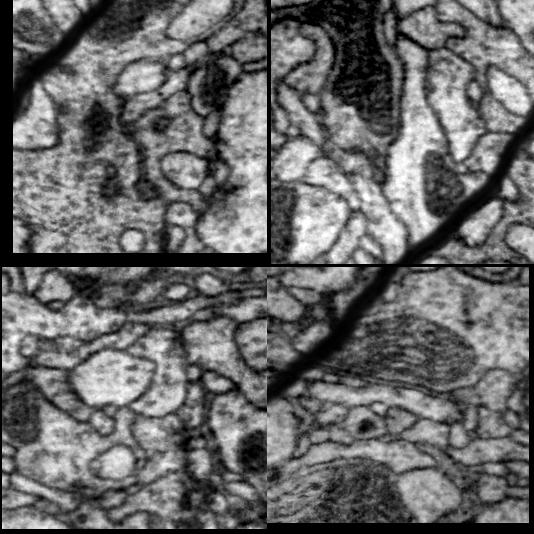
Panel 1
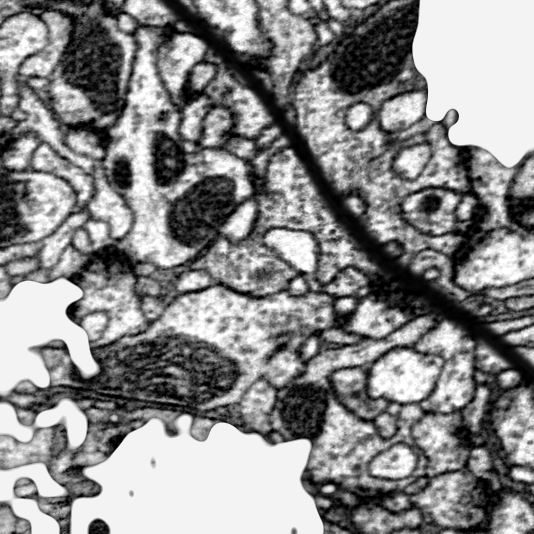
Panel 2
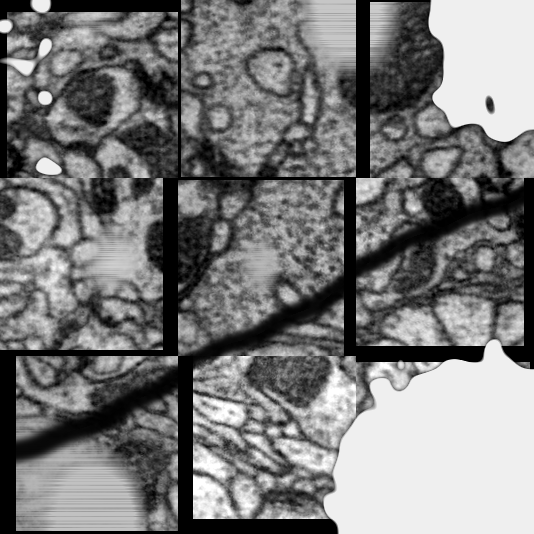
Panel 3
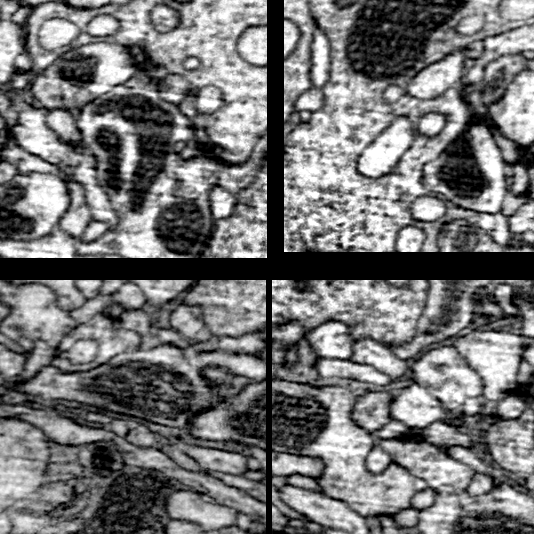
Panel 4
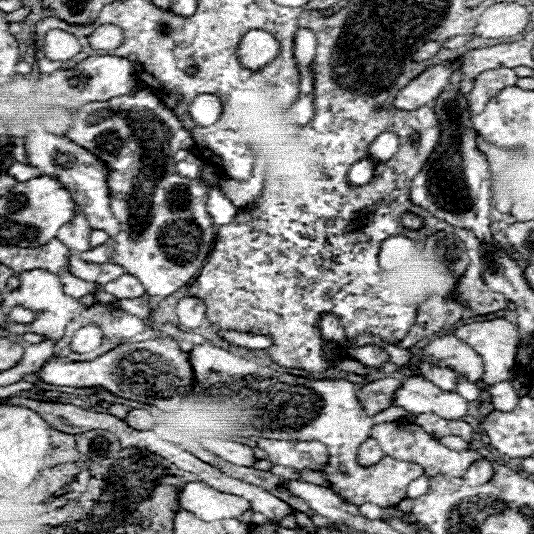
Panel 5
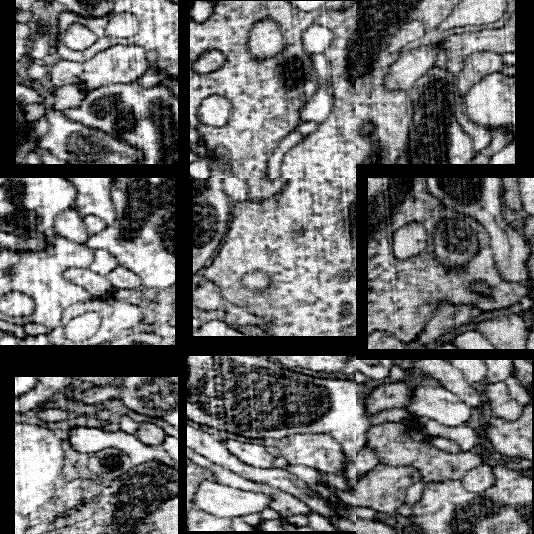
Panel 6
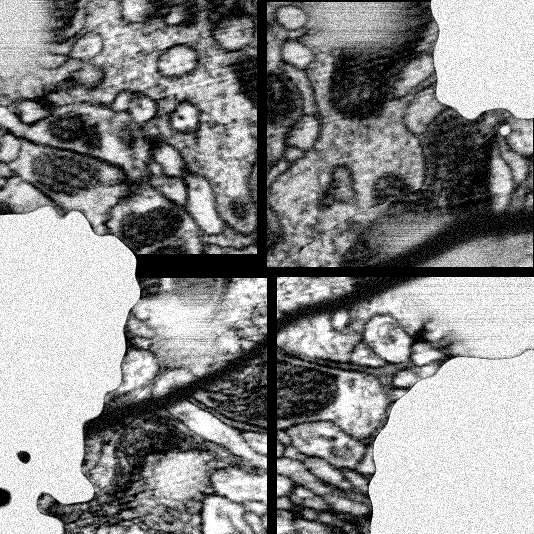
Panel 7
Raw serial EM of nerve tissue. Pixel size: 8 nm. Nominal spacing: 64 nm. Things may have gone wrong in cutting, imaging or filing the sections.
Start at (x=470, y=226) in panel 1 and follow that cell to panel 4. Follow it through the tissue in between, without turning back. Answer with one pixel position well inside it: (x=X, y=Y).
(x=223, y=204)

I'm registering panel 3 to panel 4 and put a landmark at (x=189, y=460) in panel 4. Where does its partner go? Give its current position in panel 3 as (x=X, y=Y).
(x=197, y=412)

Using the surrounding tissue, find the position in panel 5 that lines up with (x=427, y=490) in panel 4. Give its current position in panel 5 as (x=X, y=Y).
(x=422, y=478)

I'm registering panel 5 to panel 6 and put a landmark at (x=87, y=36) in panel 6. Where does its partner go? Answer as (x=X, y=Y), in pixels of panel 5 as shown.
(x=72, y=50)

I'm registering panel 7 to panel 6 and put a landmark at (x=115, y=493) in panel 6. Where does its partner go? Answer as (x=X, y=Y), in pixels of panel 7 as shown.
(x=119, y=450)

